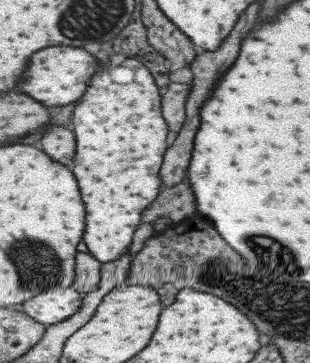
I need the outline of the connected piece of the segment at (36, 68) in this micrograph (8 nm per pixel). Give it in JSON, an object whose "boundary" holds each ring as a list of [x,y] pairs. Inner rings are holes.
{"boundary":[[[54,46],[42,50],[42,54],[36,54],[32,58],[30,70],[26,72],[20,88],[48,106],[68,106],[72,102],[78,102],[86,94],[90,80],[98,70],[100,62],[92,52],[72,46]]]}

